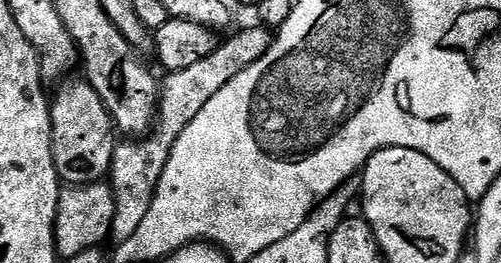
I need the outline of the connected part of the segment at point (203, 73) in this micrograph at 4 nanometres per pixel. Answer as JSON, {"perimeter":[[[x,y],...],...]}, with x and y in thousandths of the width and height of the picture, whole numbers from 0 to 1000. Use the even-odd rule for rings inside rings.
{"perimeter":[[[505,91],[493,114],[467,129],[459,148],[445,156],[423,198],[423,213],[407,213],[377,259],[341,266],[319,312],[319,369],[315,380],[315,445],[297,517],[277,521],[273,532],[238,536],[228,563],[216,700],[228,719],[232,798],[220,871],[220,905],[230,924],[255,913],[255,897],[271,897],[271,867],[279,867],[287,821],[295,821],[295,791],[303,791],[303,745],[319,700],[319,669],[335,624],[335,593],[367,487],[391,456],[391,437],[463,289],[479,289],[487,259],[511,243],[527,198],[535,198],[543,156],[537,110]]]}

